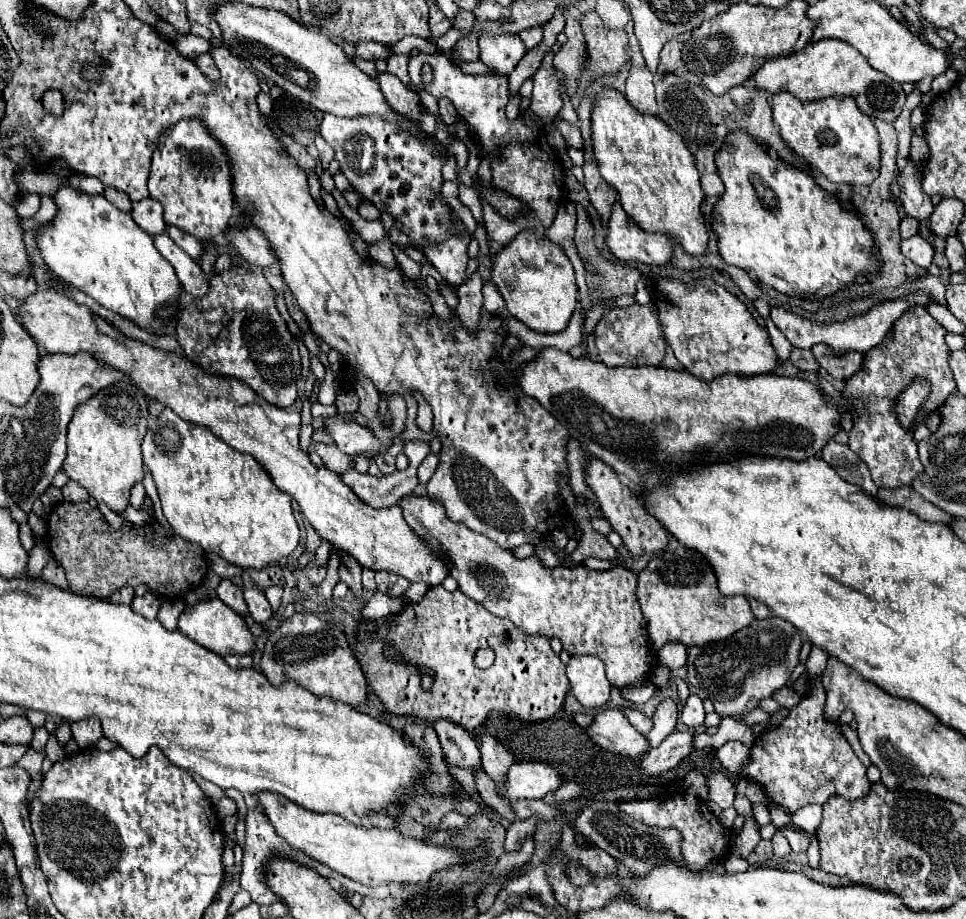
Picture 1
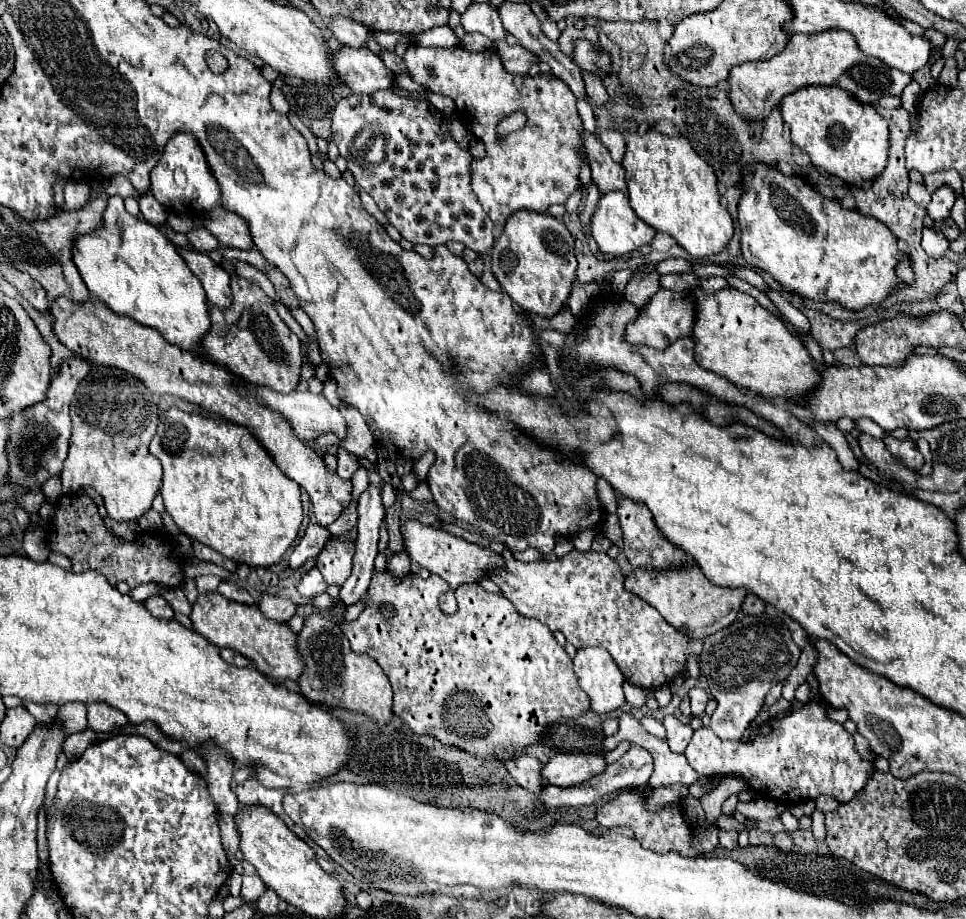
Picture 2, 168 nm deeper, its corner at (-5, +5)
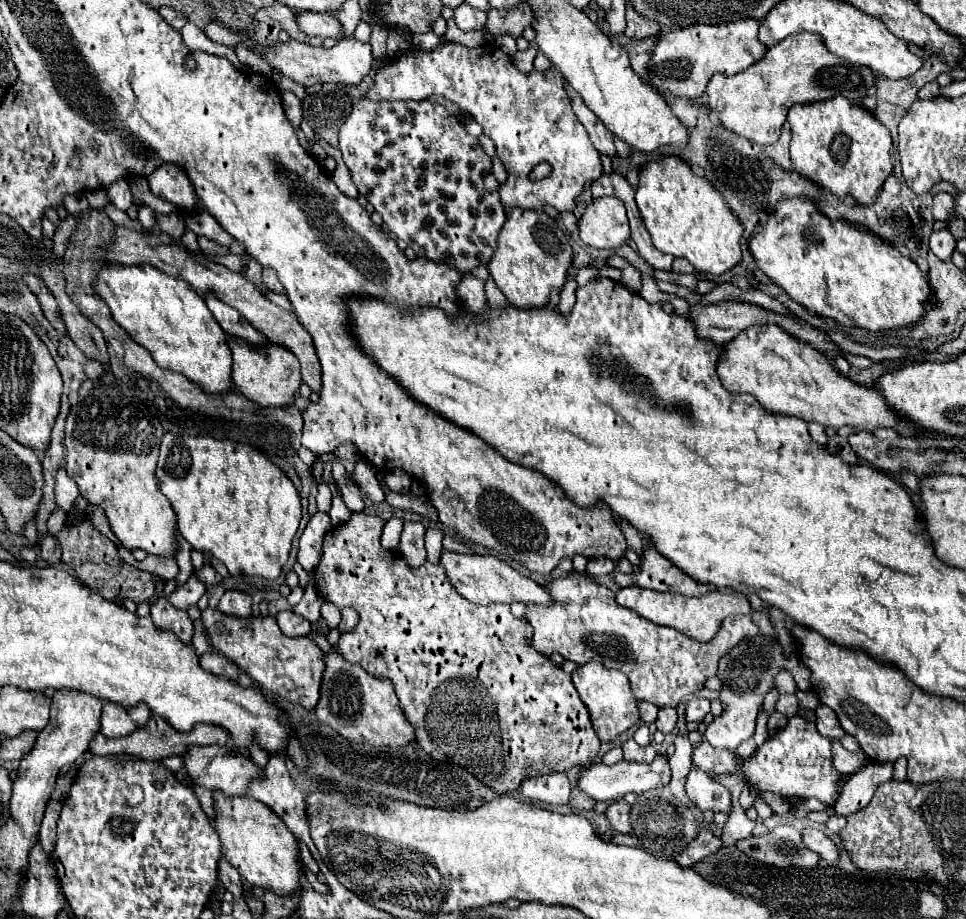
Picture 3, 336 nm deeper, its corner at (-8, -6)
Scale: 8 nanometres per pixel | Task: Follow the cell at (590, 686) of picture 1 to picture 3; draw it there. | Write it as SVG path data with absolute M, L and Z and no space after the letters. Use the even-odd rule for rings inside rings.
M586 662L572 672L572 682L580 694L580 700L588 708L594 732L602 744L614 742L622 732L626 732L628 728L632 728L634 724L640 722L638 700L632 694L628 676L622 674L620 670L604 668L600 662Z

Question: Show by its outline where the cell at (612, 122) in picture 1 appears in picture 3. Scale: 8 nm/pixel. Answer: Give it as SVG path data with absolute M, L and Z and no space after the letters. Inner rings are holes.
M664 156L658 162L646 164L640 170L636 204L642 214L644 226L652 236L652 244L660 252L672 254L678 258L686 258L698 272L712 274L712 276L720 276L720 274L732 270L742 260L740 238L744 234L744 228L742 228L740 220L736 220L736 216L730 212L730 208L726 206L720 192L716 192L716 188L712 188L712 184L708 184L708 180L698 178L684 160L680 160L676 156Z

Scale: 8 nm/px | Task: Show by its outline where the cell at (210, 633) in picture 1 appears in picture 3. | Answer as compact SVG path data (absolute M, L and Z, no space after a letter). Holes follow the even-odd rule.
M212 608L202 612L202 622L216 652L236 662L262 690L314 710L320 700L324 652L310 636L288 638L274 618L234 618Z

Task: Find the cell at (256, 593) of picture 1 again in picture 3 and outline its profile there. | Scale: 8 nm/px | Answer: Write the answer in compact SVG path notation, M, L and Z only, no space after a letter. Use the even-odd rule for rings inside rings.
M284 610L276 616L276 622L280 626L280 630L290 636L290 638L298 638L298 636L308 636L312 632L312 626L308 620L304 620L302 616L290 612L290 610Z

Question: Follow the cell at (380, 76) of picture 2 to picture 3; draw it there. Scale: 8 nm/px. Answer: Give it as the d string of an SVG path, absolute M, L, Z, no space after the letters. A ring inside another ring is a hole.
M216 20L208 22L204 26L204 32L210 40L218 42L218 44L224 44L224 46L230 46L230 48L236 48L238 44L246 46L248 50L256 52L260 58L264 58L274 70L278 70L280 74L296 80L298 84L302 86L314 86L316 82L344 82L344 84L360 84L362 76L366 76L372 68L372 46L366 44L366 42L360 42L356 40L354 36L344 36L340 38L332 48L324 48L324 46L312 46L312 44L306 44L306 42L296 42L296 40L288 40L288 42L274 42L270 46L262 46L258 44L248 32L236 32L236 30L230 30L222 24L218 24Z

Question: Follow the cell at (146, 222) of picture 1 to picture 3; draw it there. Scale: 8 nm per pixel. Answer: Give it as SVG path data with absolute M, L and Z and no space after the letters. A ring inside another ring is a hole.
M142 206L142 208L138 210L138 222L140 222L140 224L142 224L142 228L146 228L146 230L154 228L154 224L156 224L156 218L154 218L154 212L152 212L152 208L148 208L148 206Z

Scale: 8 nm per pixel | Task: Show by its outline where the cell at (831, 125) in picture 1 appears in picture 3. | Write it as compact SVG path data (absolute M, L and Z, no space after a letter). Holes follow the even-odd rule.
M832 98L816 104L794 106L788 112L792 126L790 156L796 172L806 180L830 190L840 200L852 196L856 204L872 204L884 180L892 174L892 138L870 110L852 104L848 98Z

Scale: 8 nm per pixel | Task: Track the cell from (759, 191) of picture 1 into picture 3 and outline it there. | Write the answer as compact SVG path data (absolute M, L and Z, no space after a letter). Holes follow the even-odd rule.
M784 200L766 224L758 224L750 240L750 250L758 268L784 288L794 302L824 318L834 318L842 326L858 326L870 332L914 328L924 318L926 304L932 296L928 276L920 272L912 258L902 256L880 236L860 232L844 220L832 220L830 224L830 218L824 216L810 200Z

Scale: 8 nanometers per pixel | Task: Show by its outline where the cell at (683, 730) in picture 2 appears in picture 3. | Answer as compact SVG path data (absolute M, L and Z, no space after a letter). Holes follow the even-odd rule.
M682 736L676 738L674 746L676 746L676 752L674 756L670 756L670 764L672 764L670 784L654 790L656 796L650 796L646 792L640 794L636 804L630 810L632 836L636 836L642 842L642 848L646 852L650 852L656 858L666 858L666 860L674 860L674 856L678 856L688 846L688 842L692 842L704 828L704 814L688 800L686 790L684 790L684 782L686 782L690 762L692 762L692 746Z

